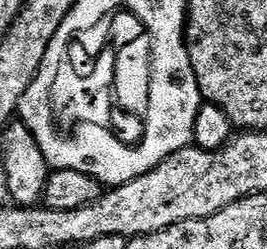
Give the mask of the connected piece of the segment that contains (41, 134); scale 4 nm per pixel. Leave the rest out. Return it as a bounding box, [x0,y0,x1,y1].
[18,16,163,186]

